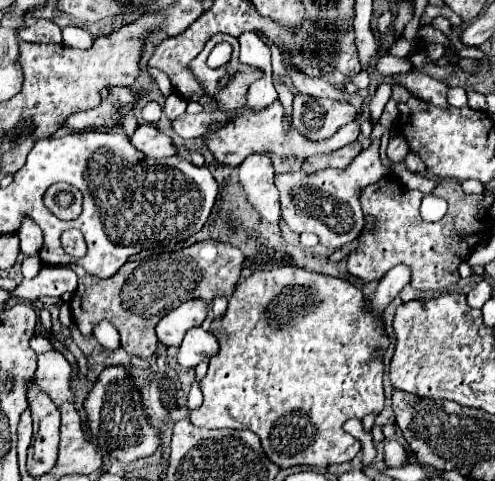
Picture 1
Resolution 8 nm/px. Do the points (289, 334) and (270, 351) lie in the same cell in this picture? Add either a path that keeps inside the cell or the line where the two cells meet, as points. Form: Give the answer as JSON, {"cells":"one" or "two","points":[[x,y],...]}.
{"cells":"one","points":[[278,339]]}

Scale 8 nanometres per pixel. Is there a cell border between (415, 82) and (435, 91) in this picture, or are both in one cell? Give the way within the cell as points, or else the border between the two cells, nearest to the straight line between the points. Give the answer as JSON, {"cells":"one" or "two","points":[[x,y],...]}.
{"cells":"one","points":[[424,92]]}

